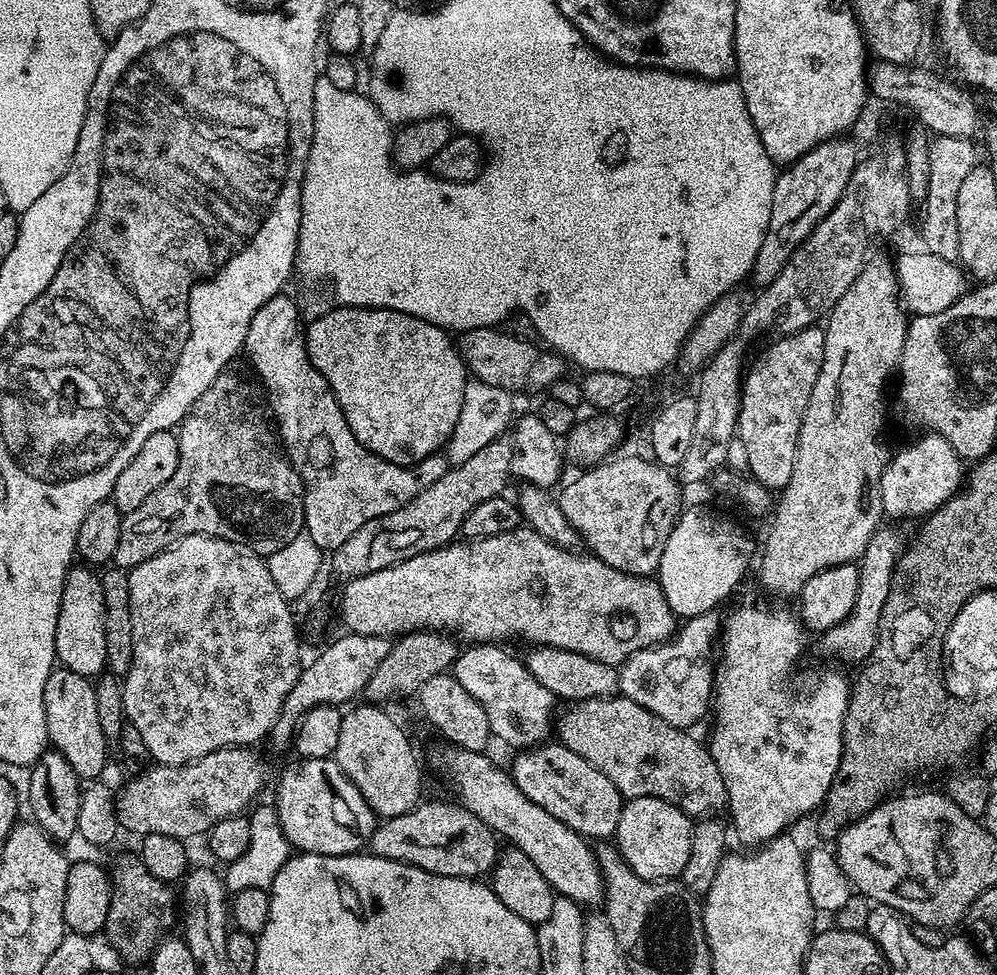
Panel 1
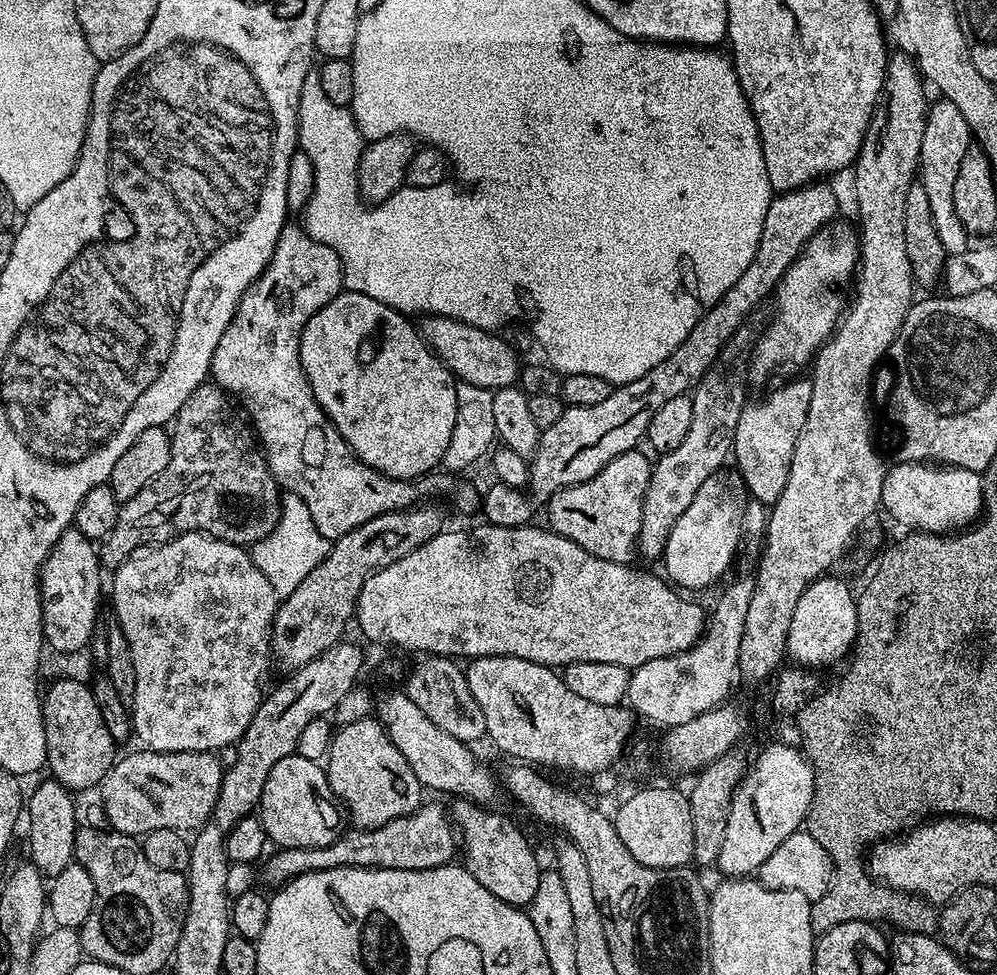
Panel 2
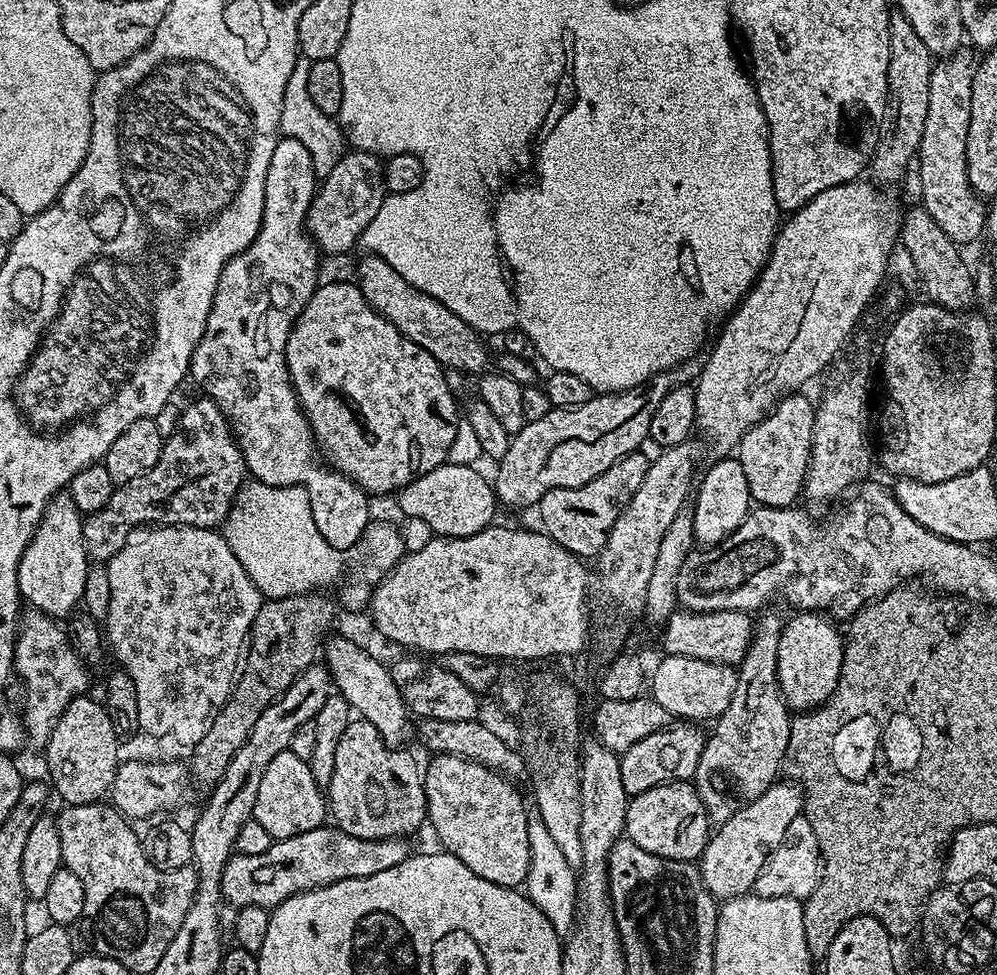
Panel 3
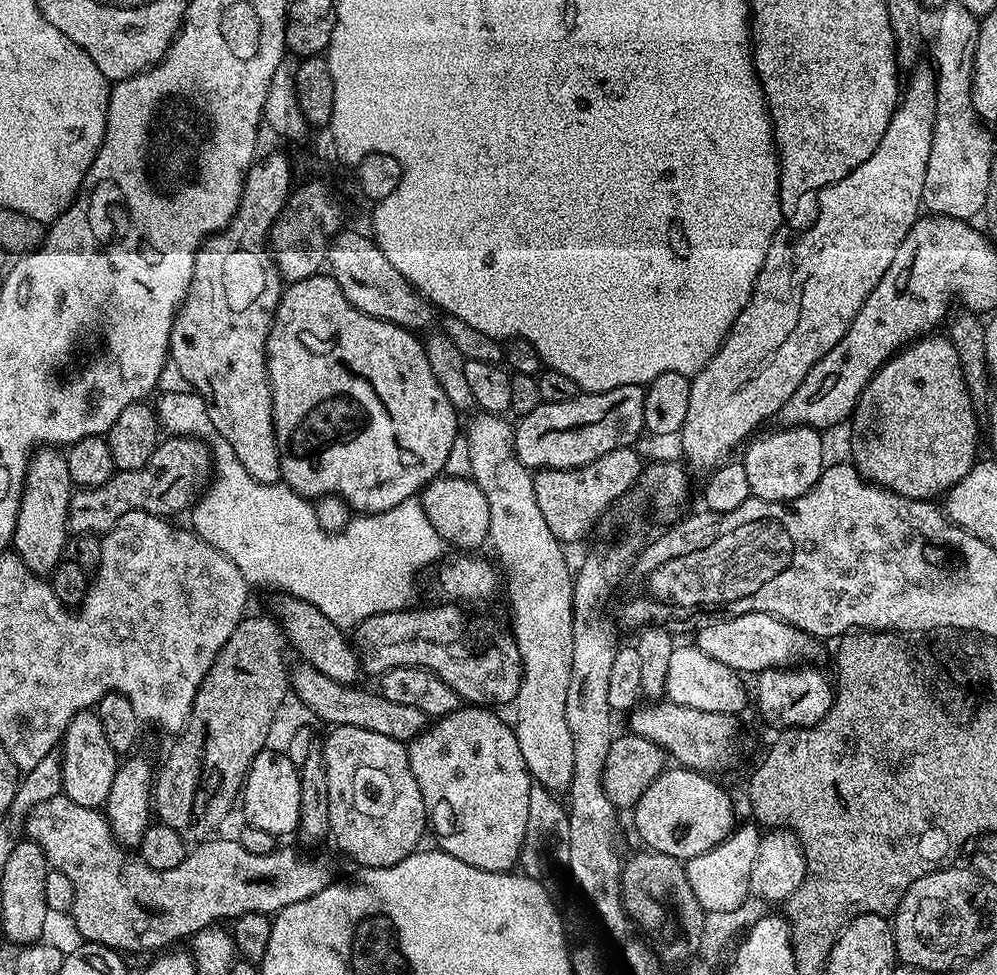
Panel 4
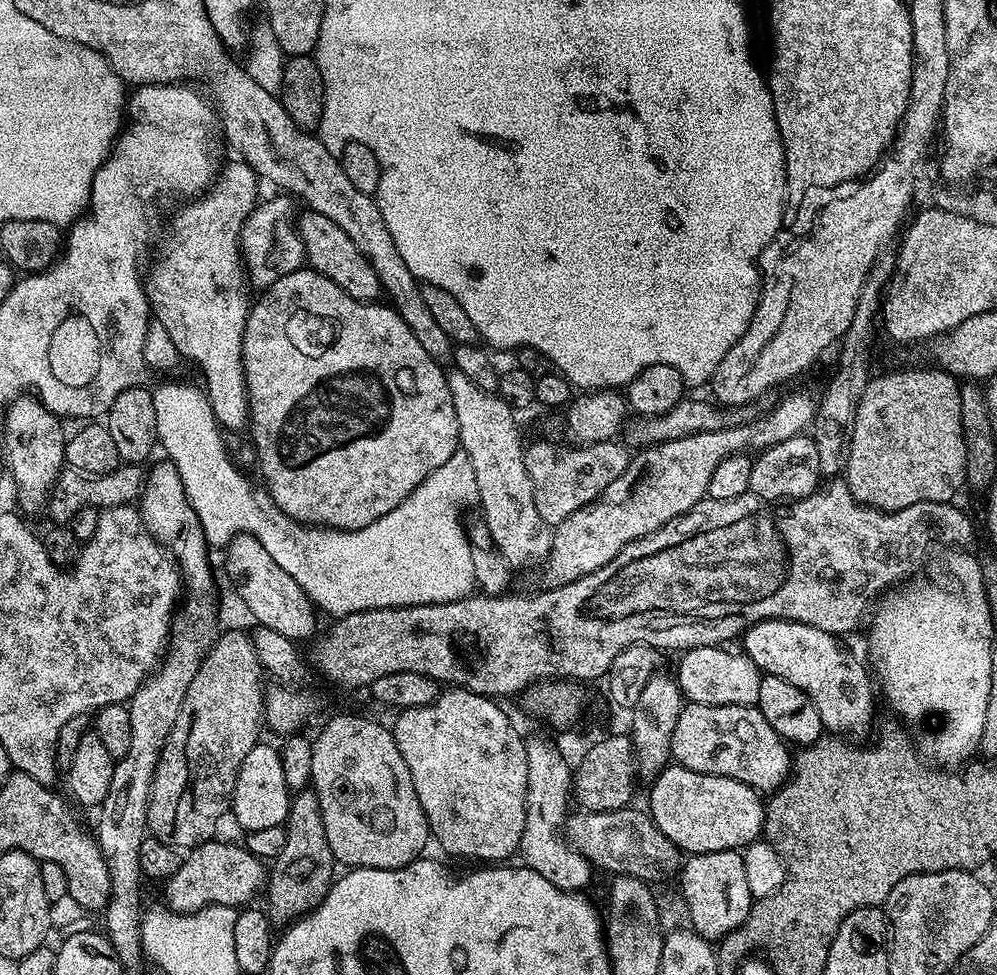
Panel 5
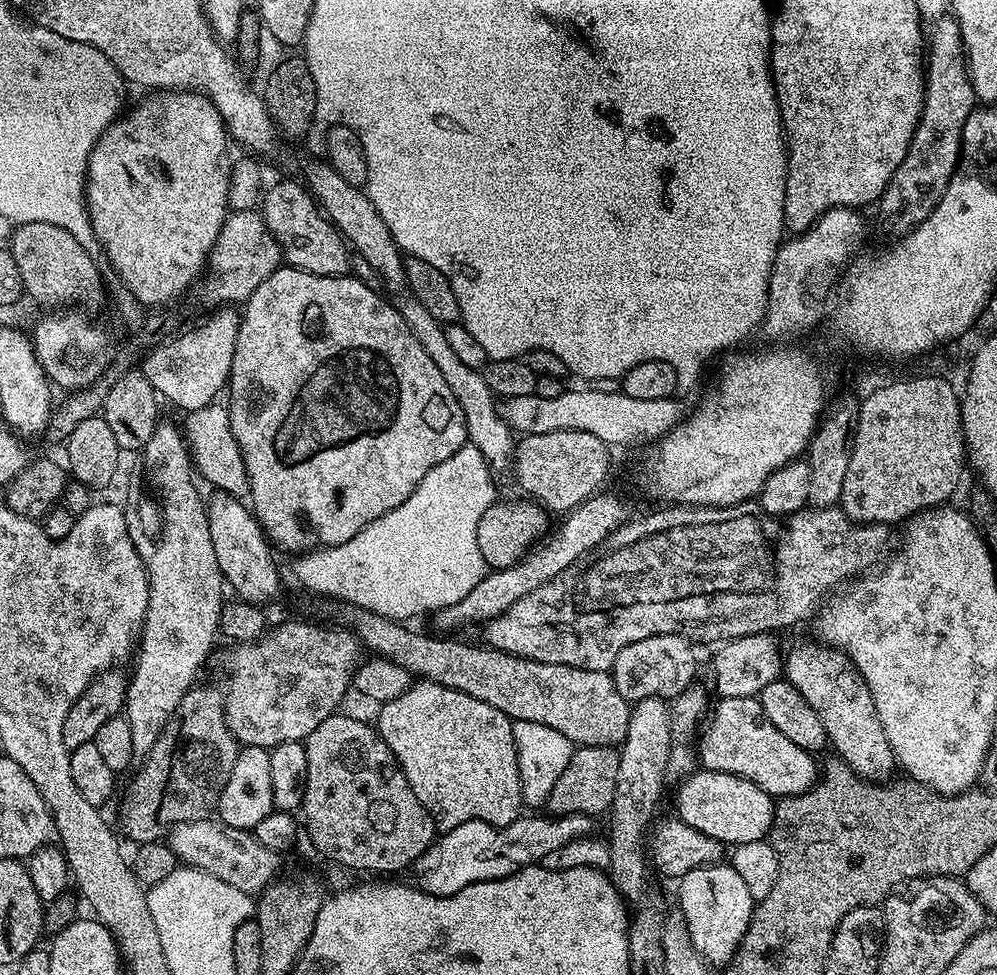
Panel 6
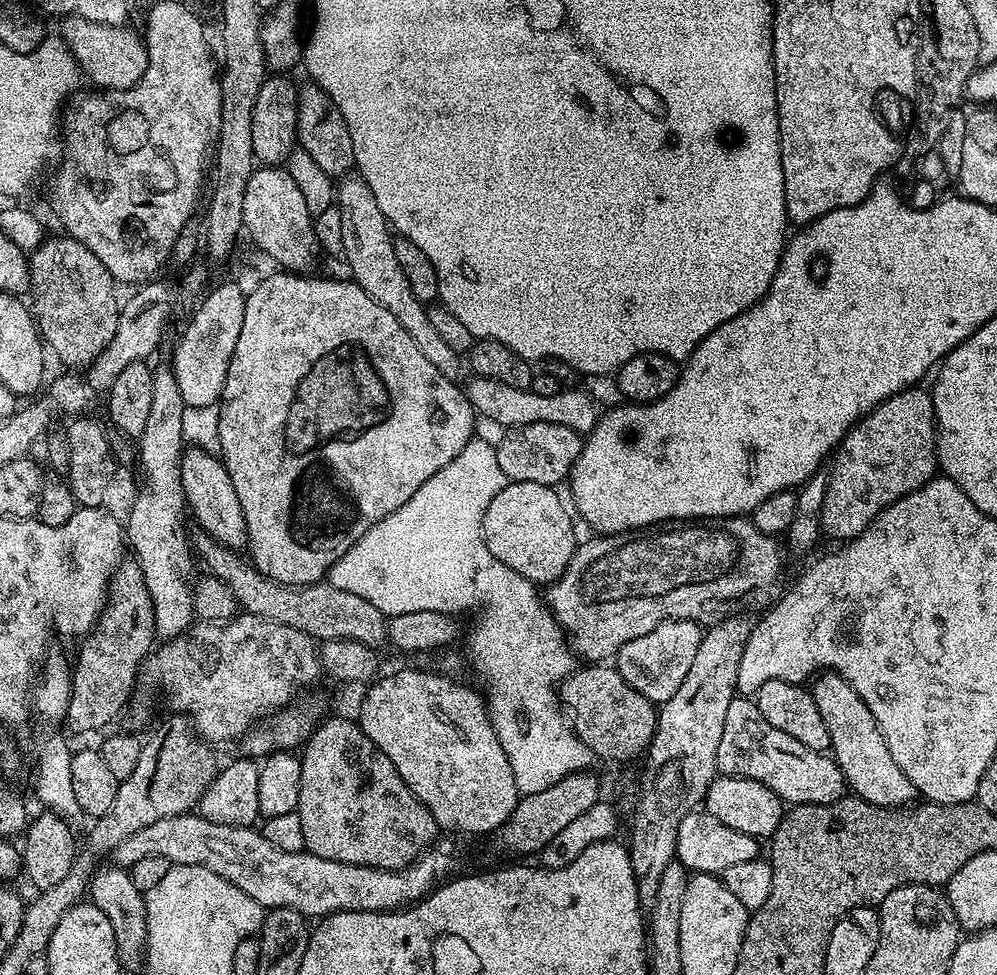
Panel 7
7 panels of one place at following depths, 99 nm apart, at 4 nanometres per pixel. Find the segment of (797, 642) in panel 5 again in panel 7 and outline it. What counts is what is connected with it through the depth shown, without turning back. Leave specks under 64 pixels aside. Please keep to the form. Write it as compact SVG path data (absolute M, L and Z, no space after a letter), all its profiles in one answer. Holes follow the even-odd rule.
M824 670L811 681L810 691L818 706L818 714L822 714L822 722L826 722L830 730L832 743L830 752L837 766L842 770L849 789L874 806L902 808L911 805L918 796L914 782L910 782L910 778L902 774L902 766L894 762L894 754L890 754L890 746L886 746L886 738L882 738L882 730L878 730L878 722L874 722L874 714L870 714L870 706L862 702L858 690L854 690L854 686L850 686L850 682L846 682L846 678L842 678L836 672Z

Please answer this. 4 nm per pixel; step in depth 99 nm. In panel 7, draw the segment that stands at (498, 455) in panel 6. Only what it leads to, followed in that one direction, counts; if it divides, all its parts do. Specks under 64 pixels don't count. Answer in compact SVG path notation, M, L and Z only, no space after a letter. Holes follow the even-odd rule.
M349 174L335 185L334 204L337 209L340 207L340 248L344 251L344 260L348 263L349 270L352 271L351 279L362 291L370 294L370 298L374 298L378 306L386 306L386 310L390 310L390 314L398 318L402 330L410 334L410 339L433 366L438 366L438 370L442 370L446 378L459 381L461 353L450 350L447 342L438 335L438 330L434 330L434 322L430 322L426 304L419 301L410 290L410 285L398 266L397 255L394 254L393 233L382 210L378 210L374 190L370 190L363 176Z

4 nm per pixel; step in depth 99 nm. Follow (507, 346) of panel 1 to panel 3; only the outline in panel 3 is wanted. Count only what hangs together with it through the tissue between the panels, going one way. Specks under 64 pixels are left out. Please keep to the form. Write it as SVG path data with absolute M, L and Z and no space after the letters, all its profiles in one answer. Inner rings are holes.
M362 256L356 268L355 283L360 285L366 302L370 302L370 306L386 317L403 336L422 346L422 350L429 352L445 370L453 368L456 372L480 374L489 367L490 356L488 360L488 348L484 345L485 337L481 333L462 322L454 310L446 310L446 306L430 298L430 294L410 286L406 278L402 278L402 274L398 274L398 270L394 270L381 256Z

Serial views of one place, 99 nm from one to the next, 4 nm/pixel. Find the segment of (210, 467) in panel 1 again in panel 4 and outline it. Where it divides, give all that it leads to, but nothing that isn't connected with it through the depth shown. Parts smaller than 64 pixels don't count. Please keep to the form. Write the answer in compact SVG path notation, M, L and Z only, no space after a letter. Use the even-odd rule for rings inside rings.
M169 435L156 445L146 466L129 472L117 471L97 488L76 488L68 507L68 531L77 537L103 534L134 510L165 518L175 517L175 512L187 513L200 499L209 476L209 445L199 438Z

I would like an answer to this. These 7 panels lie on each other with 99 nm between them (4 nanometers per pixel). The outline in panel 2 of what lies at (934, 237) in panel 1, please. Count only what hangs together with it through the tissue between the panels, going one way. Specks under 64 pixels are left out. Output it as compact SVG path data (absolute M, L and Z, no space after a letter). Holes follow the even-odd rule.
M940 98L929 107L926 130L922 134L922 150L918 183L926 190L930 198L930 210L934 214L934 226L938 230L938 238L942 242L948 256L962 254L970 247L970 233L958 222L958 214L954 210L954 178L958 178L958 166L962 166L962 158L973 143L972 134L966 118L958 112L954 102Z

